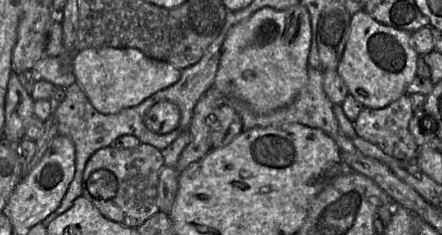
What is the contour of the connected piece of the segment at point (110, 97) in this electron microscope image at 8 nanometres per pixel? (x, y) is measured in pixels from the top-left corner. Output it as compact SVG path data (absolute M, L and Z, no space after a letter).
M100 47L77 51L72 57L72 71L92 106L105 115L137 106L181 78L180 69L168 62L149 58L136 48Z

